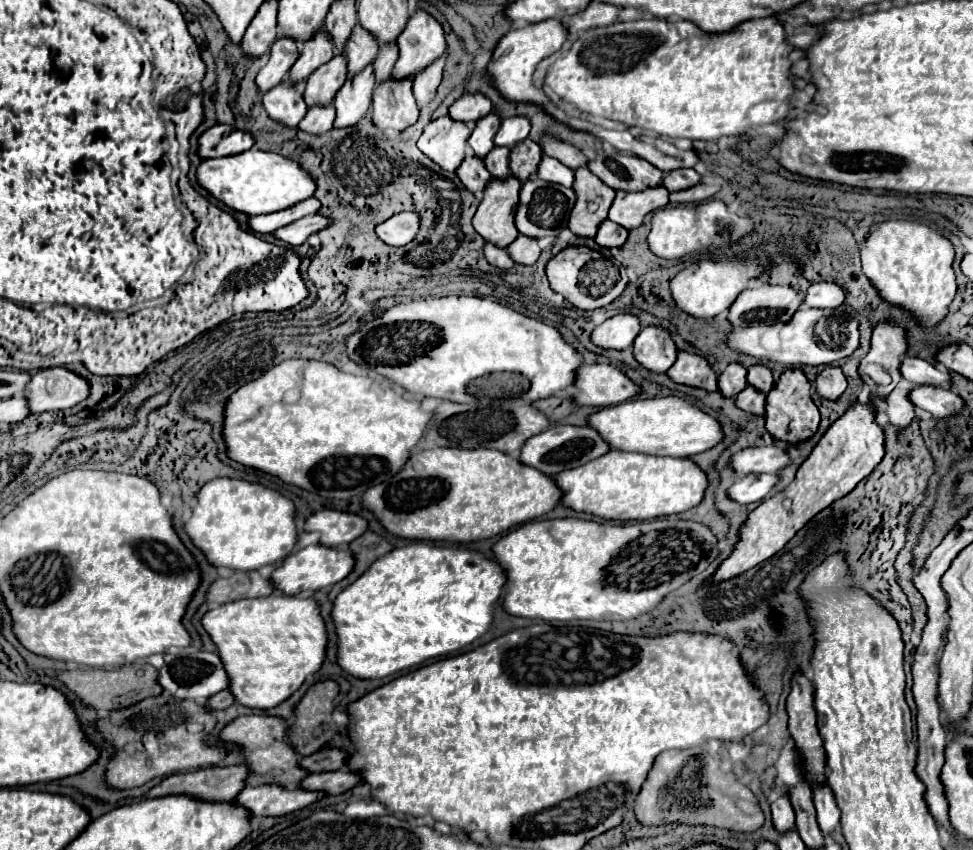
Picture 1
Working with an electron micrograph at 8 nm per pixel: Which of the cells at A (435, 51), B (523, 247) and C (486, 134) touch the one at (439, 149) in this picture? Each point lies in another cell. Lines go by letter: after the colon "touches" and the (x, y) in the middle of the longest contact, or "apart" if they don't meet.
A: apart
B: apart
C: touches (468, 138)

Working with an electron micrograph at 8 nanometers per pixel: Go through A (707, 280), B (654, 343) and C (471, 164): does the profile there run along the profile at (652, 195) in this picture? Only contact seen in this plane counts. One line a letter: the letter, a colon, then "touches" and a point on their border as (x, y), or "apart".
A: apart
B: apart
C: apart

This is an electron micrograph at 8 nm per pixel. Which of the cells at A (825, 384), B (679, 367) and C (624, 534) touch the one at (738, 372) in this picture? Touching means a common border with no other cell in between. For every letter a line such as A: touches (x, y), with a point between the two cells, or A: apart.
A: apart
B: touches (717, 381)
C: apart

